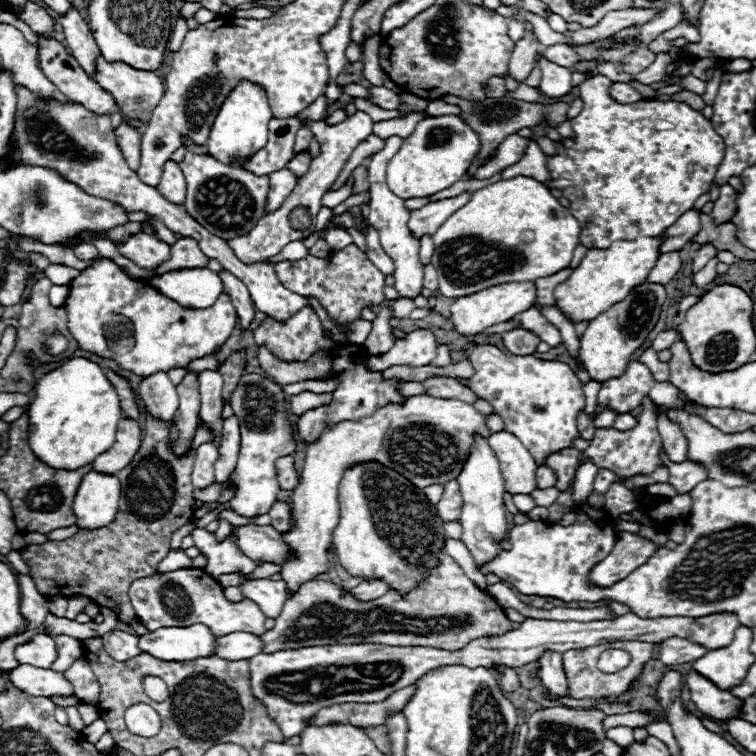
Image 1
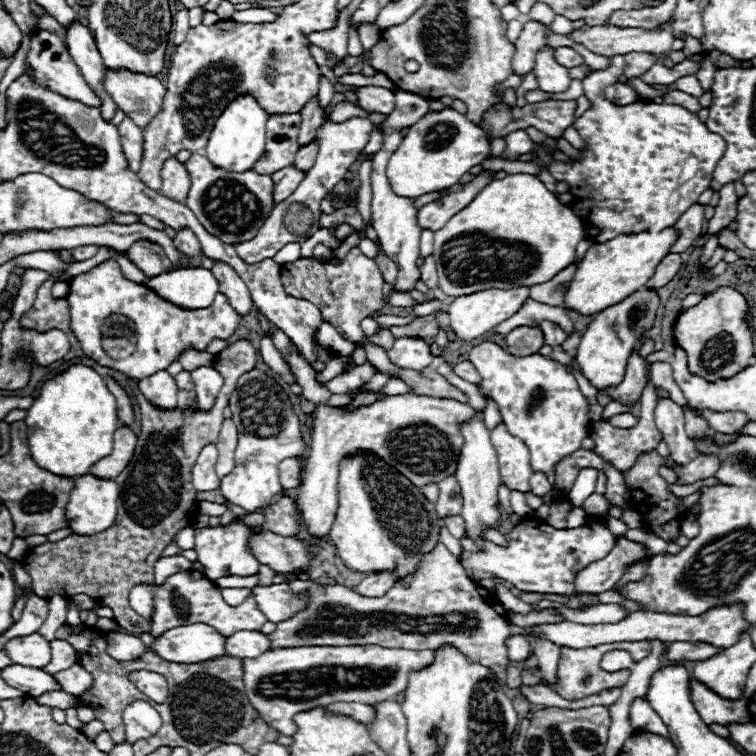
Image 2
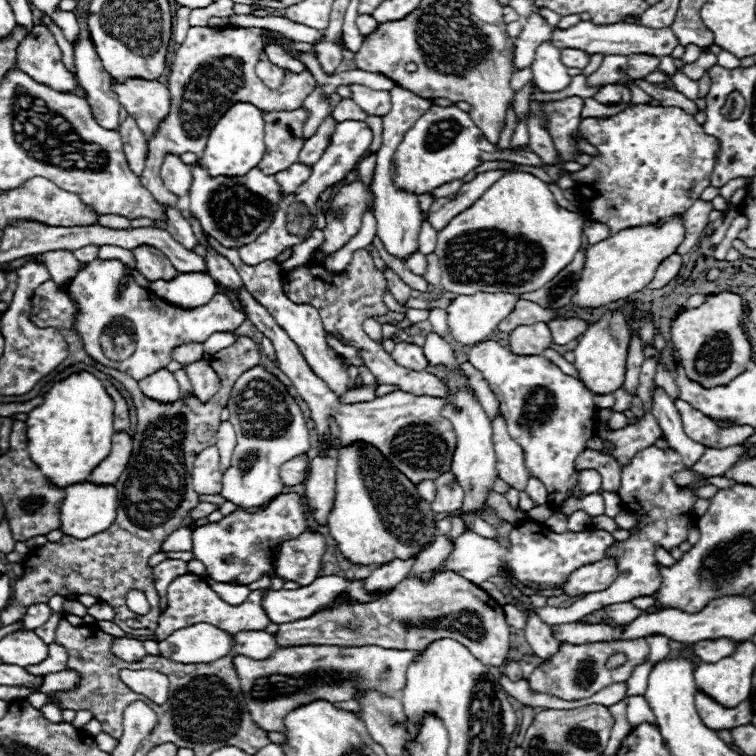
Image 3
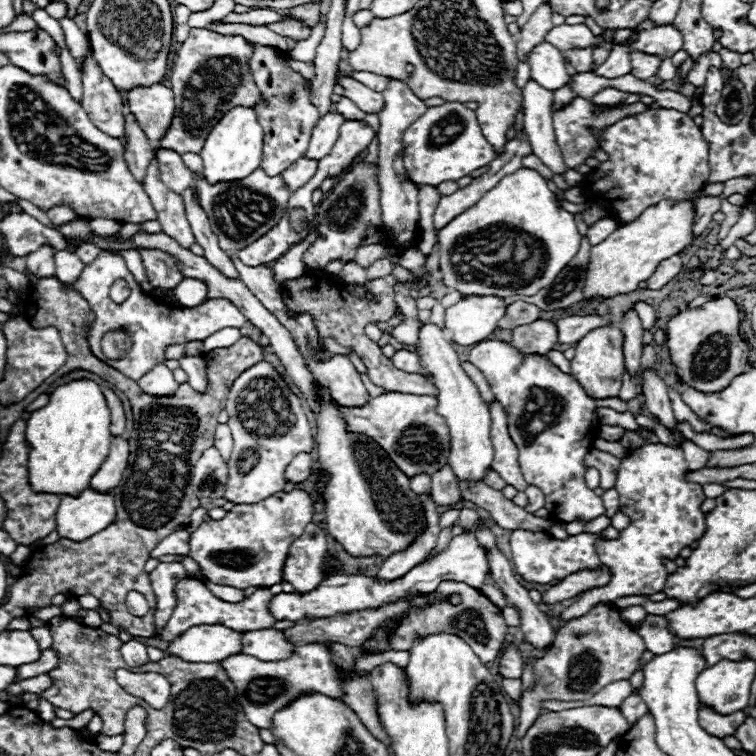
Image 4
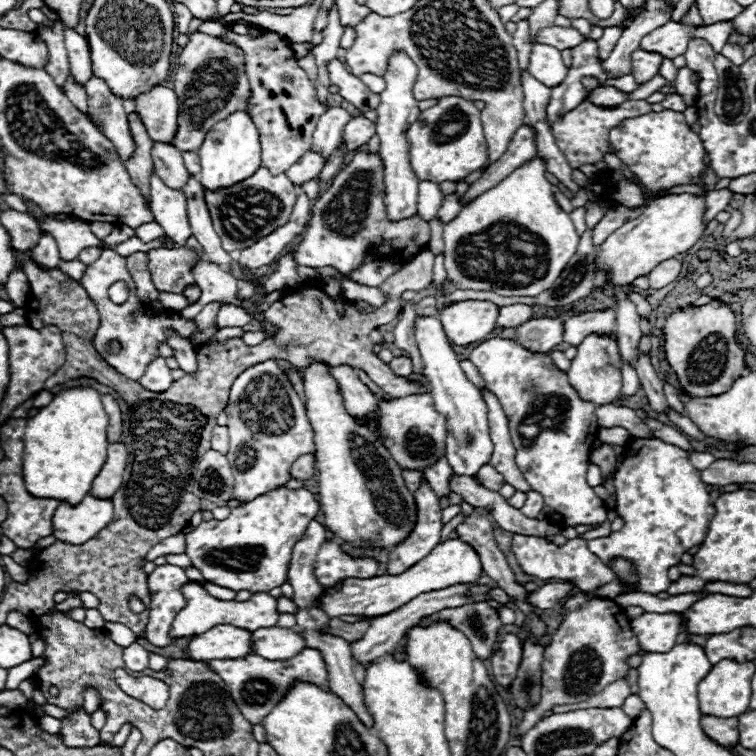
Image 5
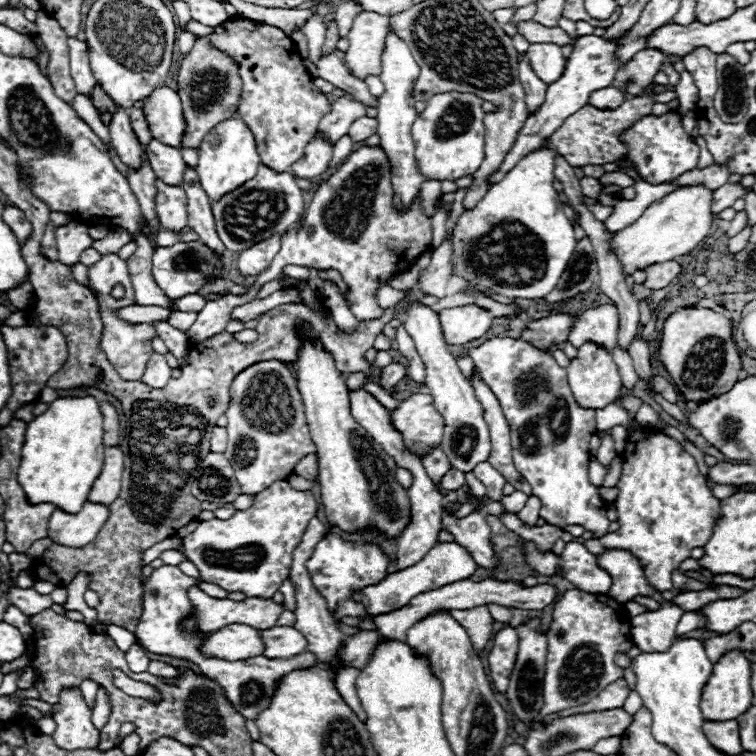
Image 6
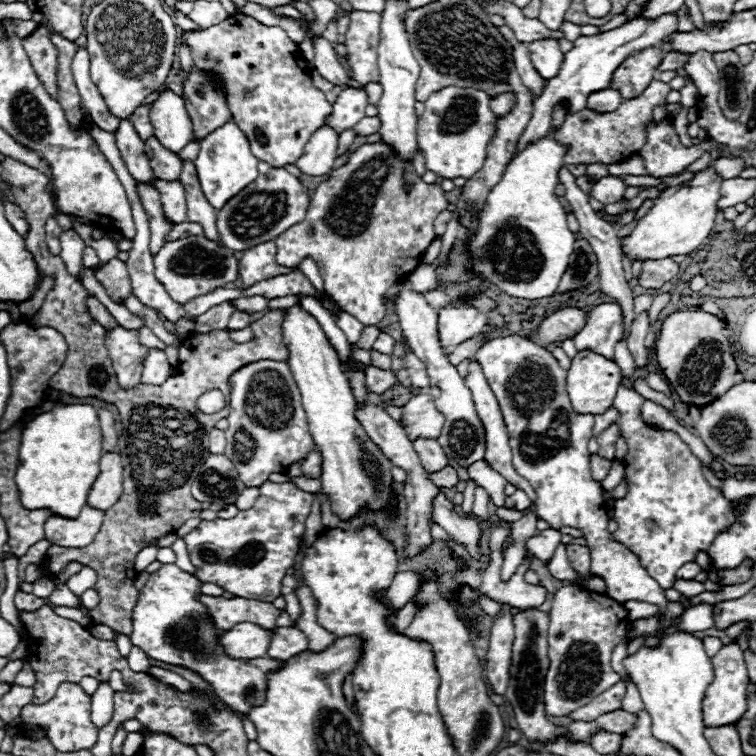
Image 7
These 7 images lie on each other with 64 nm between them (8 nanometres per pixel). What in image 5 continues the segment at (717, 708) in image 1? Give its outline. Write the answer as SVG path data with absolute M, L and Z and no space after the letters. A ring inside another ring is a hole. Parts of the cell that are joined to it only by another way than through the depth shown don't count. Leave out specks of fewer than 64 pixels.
M702 714L700 722L702 730L718 744L730 748L730 744L738 742L738 718L716 718Z

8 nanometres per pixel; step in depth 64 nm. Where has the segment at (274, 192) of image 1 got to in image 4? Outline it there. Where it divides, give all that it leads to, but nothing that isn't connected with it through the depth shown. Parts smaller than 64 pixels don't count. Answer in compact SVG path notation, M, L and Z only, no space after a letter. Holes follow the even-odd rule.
M300 158L296 160L288 170L284 170L280 176L288 182L288 190L298 190L300 186L304 186L316 172L318 162L316 160L308 160L308 158Z

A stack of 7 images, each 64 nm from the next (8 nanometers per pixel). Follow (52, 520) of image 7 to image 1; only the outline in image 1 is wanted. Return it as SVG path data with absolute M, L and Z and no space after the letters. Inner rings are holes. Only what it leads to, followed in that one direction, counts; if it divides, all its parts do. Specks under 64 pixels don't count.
M94 470L84 476L74 498L74 514L80 528L100 528L110 524L118 512L120 480L116 474L96 474Z

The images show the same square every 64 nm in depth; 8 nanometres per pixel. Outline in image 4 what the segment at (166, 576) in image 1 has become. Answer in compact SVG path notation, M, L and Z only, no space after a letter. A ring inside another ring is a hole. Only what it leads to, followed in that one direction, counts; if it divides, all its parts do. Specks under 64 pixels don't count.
M184 578L174 586L174 596L176 596L176 608L172 612L172 618L166 622L166 626L160 632L160 638L170 642L176 634L182 634L184 630L198 626L198 624L216 624L220 622L222 626L228 626L230 630L240 630L240 632L248 632L248 630L260 630L260 628L272 628L272 624L276 622L272 618L272 614L268 612L268 602L272 598L268 588L258 588L254 594L250 594L246 600L238 602L238 604L230 604L224 602L220 598L216 598L202 580L198 578ZM130 592L126 596L126 606L136 616L144 616L146 614L146 598L140 592Z

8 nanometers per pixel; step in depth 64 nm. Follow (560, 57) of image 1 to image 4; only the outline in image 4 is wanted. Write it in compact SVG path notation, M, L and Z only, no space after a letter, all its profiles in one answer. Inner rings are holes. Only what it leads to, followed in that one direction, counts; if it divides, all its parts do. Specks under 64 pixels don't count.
M574 48L574 50L564 52L564 56L578 73L588 72L592 66L592 50L590 48Z

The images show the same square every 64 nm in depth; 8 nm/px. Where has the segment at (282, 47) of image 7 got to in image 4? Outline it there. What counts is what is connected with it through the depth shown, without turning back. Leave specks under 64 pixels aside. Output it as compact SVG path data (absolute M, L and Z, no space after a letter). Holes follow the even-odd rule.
M256 44L254 48L254 58L250 60L250 68L252 68L252 76L256 80L256 84L260 86L262 96L268 100L266 106L254 106L258 122L264 130L264 158L260 168L266 170L266 174L280 174L282 170L286 170L290 164L294 164L298 158L304 156L312 128L318 122L318 112L316 108L310 104L308 96L310 96L310 88L302 88L302 76L294 70L290 70L288 66L284 66L278 58L276 58L278 50L272 46L260 46ZM296 90L296 100L290 104L288 102L288 92Z

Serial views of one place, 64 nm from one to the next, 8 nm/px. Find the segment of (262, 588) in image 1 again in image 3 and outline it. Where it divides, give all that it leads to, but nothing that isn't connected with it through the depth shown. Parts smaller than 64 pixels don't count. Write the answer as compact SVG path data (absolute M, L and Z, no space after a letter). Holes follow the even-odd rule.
M320 576L314 584L310 586L304 586L304 588L298 588L298 590L266 590L264 598L262 598L262 606L264 606L264 612L268 614L270 622L274 624L282 624L282 622L292 622L292 620L298 620L298 618L306 618L314 612L318 612L320 608L324 606L330 606L336 598L336 594L340 592L348 592L348 596L352 600L358 600L358 602L368 602L368 600L376 600L384 594L368 594L364 592L362 588L362 580L356 580L356 582L348 582L344 578L338 578L338 576Z

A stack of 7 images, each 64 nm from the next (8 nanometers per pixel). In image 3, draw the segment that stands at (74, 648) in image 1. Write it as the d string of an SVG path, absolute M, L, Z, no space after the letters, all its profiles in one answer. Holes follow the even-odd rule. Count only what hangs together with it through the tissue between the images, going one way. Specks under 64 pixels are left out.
M52 642L48 650L48 658L36 666L28 666L26 670L30 674L50 674L50 672L60 672L68 666L68 652L64 646Z

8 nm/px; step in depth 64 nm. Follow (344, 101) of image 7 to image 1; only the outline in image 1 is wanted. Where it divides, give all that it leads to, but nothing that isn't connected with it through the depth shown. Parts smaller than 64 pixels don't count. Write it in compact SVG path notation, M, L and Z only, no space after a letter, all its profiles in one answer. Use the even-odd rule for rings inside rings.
M302 152L302 154L296 154L296 156L292 158L292 162L288 162L288 168L292 170L292 174L296 174L296 176L300 178L300 176L306 174L310 162L312 162L312 158L308 156L308 152Z

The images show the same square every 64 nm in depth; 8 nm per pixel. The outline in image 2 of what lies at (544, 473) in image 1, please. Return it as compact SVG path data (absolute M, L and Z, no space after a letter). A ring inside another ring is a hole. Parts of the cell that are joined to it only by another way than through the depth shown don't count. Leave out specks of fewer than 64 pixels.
M534 472L532 474L532 480L530 480L530 492L534 494L546 494L552 490L552 484L548 482L548 476L544 472Z

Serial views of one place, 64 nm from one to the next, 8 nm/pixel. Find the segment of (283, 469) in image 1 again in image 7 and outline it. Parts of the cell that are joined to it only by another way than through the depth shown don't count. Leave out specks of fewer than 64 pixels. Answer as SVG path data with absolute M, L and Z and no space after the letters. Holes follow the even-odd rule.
M314 450L312 454L308 454L308 458L302 460L302 476L304 478L320 478L322 474L322 456L318 450Z

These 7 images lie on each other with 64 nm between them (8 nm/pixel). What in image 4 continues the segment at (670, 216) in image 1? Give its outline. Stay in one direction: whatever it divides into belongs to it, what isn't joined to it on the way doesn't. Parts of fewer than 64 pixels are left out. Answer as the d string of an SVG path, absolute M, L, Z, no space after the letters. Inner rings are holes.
M616 46L610 52L610 56L606 58L606 62L596 68L594 74L602 76L602 78L616 78L616 76L624 76L630 70L632 70L632 66L630 66L630 50L628 50L628 46ZM648 108L642 114L626 116L612 126L606 126L598 134L600 148L608 154L606 162L600 162L592 172L584 176L582 190L590 202L594 202L606 216L616 218L618 224L628 224L640 218L642 210L656 206L660 200L690 200L694 202L694 192L700 192L710 176L708 166L708 146L700 134L694 120L672 108Z

